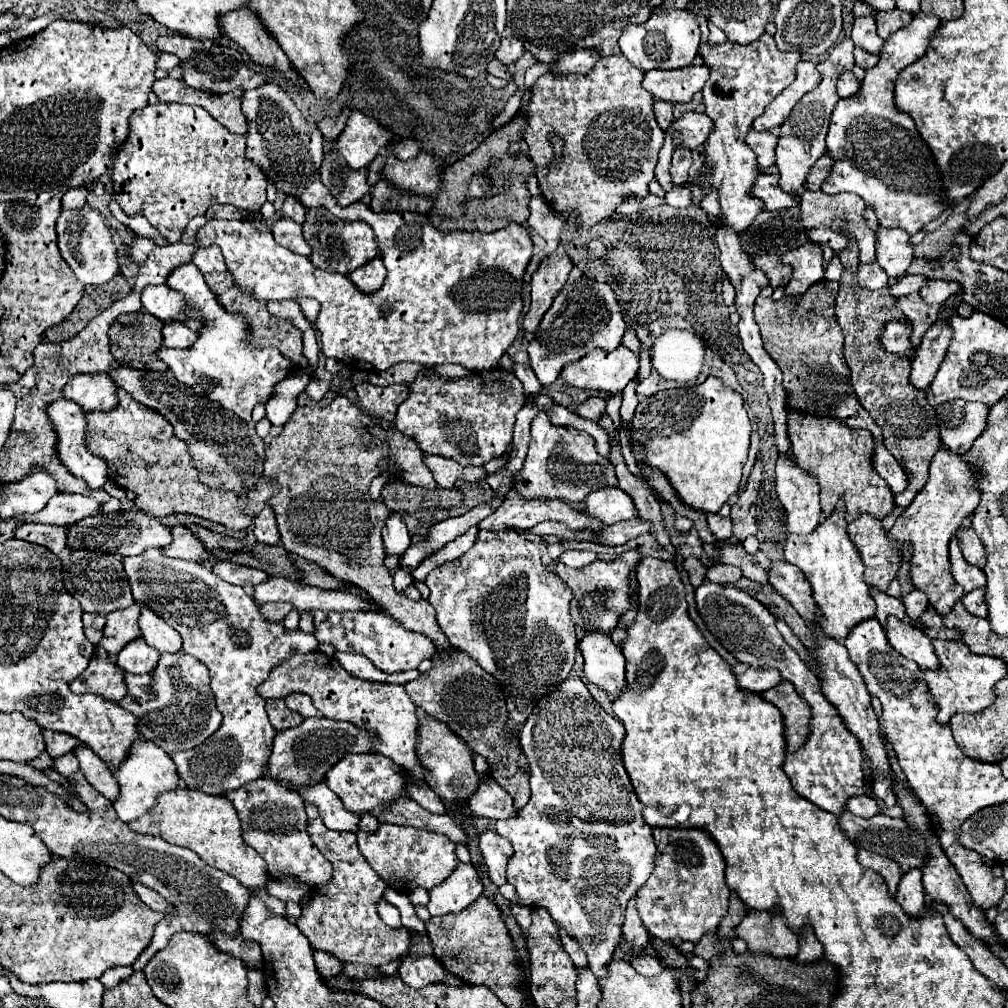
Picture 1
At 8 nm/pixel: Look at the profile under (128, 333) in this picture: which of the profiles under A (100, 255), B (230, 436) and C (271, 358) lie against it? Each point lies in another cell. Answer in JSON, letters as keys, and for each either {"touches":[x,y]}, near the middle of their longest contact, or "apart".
{"A":"apart","B":{"touches":[143,369]},"C":{"touches":[161,358]}}

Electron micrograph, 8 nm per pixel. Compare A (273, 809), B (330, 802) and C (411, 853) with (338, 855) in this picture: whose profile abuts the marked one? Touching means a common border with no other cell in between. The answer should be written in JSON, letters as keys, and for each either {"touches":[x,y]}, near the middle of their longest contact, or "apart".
{"A":{"touches":[322,854]},"B":{"touches":[334,829]},"C":{"touches":[369,863]}}

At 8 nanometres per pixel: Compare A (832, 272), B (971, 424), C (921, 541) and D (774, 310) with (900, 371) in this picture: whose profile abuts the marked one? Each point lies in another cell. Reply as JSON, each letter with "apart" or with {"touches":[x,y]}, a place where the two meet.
{"A":{"touches":[841,265]},"B":{"touches":[937,428]},"C":{"touches":[926,479]},"D":{"touches":[849,367]}}

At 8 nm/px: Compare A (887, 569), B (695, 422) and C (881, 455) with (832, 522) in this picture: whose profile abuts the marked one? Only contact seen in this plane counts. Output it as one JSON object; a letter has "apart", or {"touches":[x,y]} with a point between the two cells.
{"A":{"touches":[859,555]},"B":"apart","C":"apart"}

